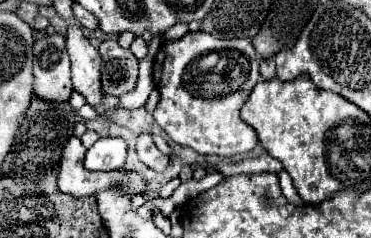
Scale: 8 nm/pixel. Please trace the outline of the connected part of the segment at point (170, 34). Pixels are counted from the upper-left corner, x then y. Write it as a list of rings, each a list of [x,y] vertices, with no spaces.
[[[177,23],[163,34],[163,42],[181,38],[188,32],[188,24]]]

